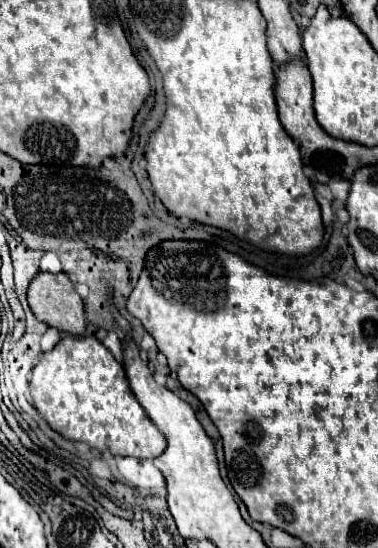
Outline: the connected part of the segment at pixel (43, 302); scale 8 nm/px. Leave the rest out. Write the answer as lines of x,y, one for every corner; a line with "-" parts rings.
39,272
33,282
29,284
27,290
27,300
29,306
39,322
45,322
47,326
53,326
57,330
77,334
81,336
85,332
85,310
83,310
83,300
75,292
73,282
67,278
67,274
51,274
51,272

